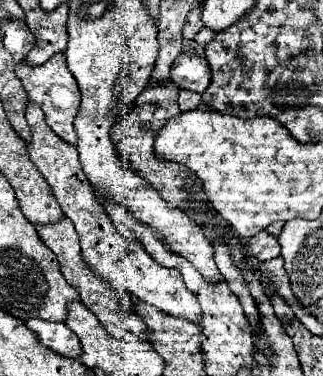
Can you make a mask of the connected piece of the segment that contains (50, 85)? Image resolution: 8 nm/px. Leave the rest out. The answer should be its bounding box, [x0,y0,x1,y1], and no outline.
[16,54,80,146]

